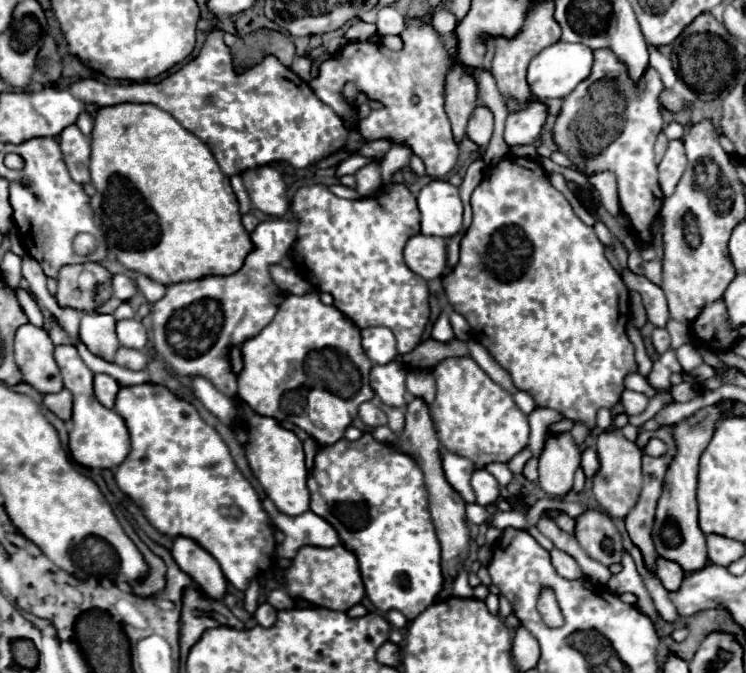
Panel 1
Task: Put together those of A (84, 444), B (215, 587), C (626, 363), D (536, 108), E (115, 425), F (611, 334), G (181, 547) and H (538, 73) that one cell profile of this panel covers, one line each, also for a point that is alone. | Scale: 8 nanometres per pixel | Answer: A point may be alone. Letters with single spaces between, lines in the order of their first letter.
A E
B G
C F
D
H

